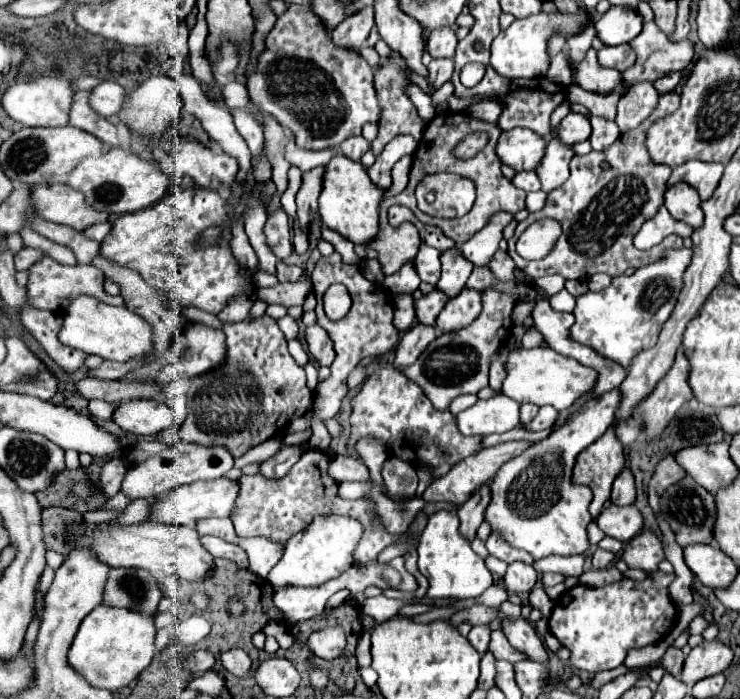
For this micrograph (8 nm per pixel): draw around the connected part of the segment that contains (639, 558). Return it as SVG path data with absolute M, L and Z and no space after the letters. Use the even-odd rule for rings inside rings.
M646 525L642 531L630 539L622 551L622 561L630 569L642 569L642 571L658 571L658 563L664 561L664 547L662 539L650 531Z

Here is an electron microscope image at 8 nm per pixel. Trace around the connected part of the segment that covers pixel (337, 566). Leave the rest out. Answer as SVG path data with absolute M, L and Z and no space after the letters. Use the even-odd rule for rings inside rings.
M318 517L310 529L290 537L282 559L268 573L268 581L274 587L320 587L352 567L354 561L350 557L354 545L358 545L358 537L362 537L362 525L358 521L348 517Z

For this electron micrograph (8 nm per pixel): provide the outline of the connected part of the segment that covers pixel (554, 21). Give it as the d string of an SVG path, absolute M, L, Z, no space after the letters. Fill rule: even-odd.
M578 11L574 15L562 15L562 13L538 13L534 17L526 17L522 21L514 21L506 31L502 31L494 41L490 49L490 65L494 71L508 79L534 79L544 77L550 65L550 59L546 57L546 45L550 39L550 33L560 31L566 37L572 37L578 31L578 25L586 21L586 13Z

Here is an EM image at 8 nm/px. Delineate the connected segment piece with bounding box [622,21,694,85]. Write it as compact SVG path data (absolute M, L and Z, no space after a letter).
M654 21L644 23L642 33L630 41L636 51L636 65L622 73L622 85L634 85L640 81L656 81L668 71L682 71L694 59L694 49L688 39L670 43Z

